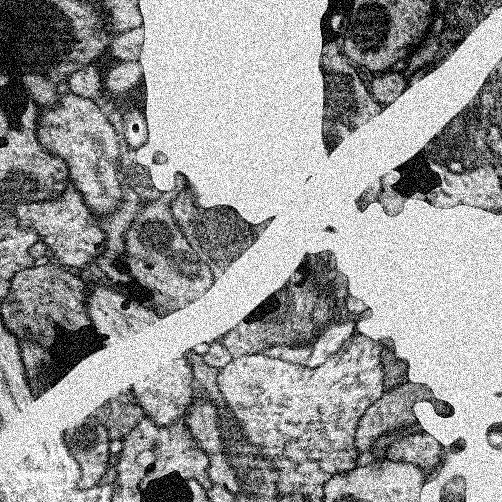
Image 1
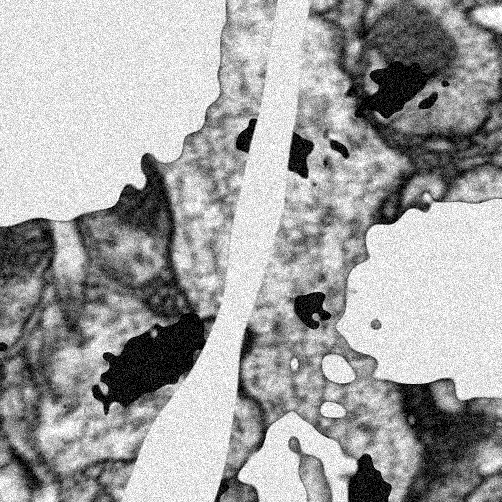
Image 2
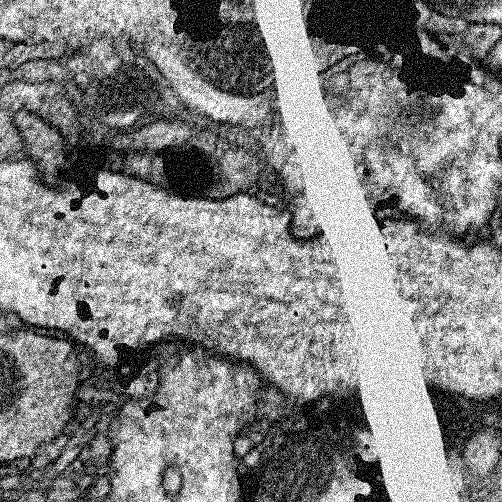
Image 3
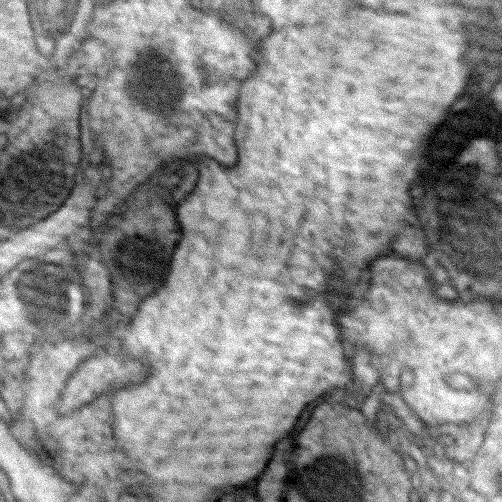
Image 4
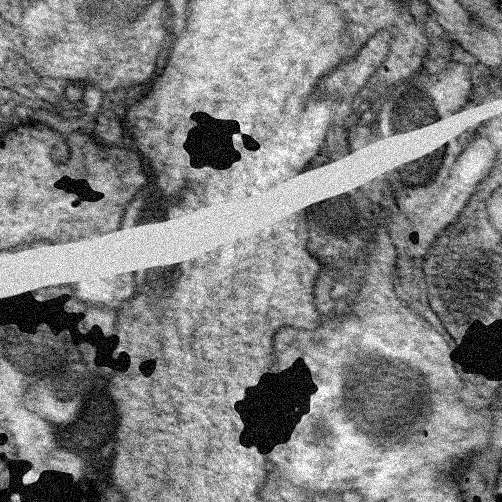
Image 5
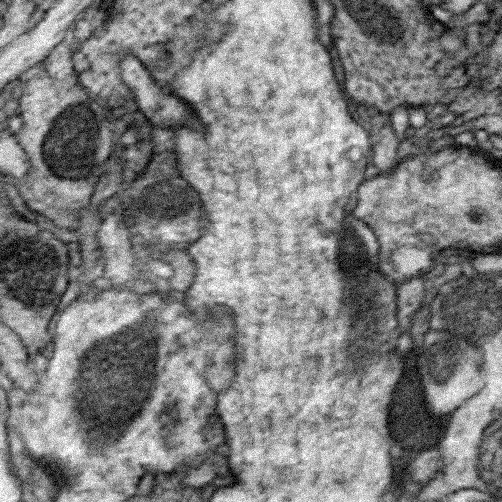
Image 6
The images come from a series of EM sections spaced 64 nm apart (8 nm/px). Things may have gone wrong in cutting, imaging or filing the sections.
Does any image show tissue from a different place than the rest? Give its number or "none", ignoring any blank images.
1

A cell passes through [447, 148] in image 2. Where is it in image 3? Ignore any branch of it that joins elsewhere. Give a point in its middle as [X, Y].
[121, 266]

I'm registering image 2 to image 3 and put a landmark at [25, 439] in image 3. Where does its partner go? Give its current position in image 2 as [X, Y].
[482, 89]

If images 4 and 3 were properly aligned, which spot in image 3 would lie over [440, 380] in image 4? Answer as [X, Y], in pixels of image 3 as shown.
[166, 463]

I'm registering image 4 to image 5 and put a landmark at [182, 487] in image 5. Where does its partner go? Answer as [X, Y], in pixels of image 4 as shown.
[382, 51]

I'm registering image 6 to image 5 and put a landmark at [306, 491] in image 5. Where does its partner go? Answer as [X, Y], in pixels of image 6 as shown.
[184, 473]

